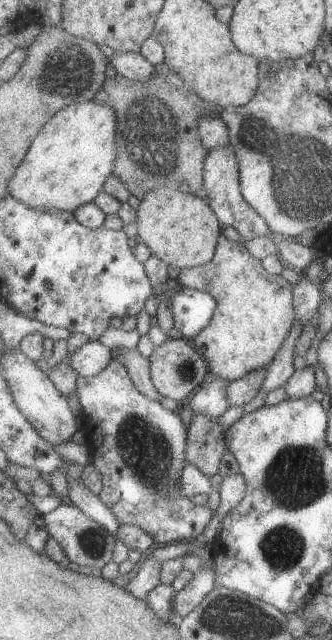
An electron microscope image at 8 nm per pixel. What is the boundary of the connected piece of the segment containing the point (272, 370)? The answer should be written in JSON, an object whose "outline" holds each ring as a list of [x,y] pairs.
{"outline":[[[296,320],[293,332],[285,340],[285,346],[279,350],[274,362],[267,367],[267,374],[265,374],[265,382],[263,382],[262,389],[267,395],[271,394],[273,390],[279,390],[279,388],[284,387],[296,372],[295,366],[293,366],[295,346],[297,346],[297,340],[304,332],[304,326],[301,320]]]}

